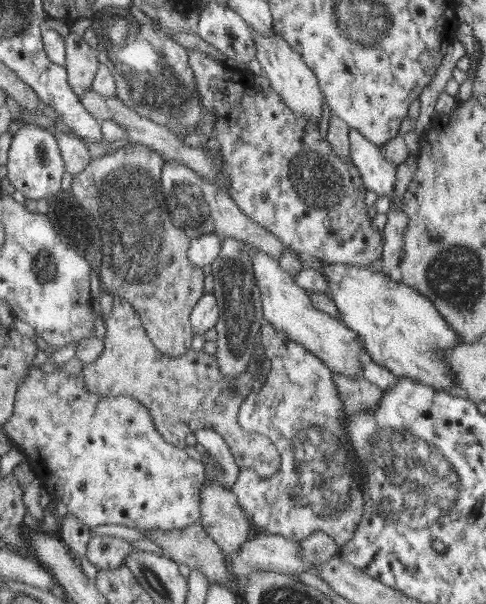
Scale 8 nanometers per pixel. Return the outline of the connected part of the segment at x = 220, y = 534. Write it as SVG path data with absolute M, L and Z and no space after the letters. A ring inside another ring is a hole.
M206 479L202 484L201 518L198 522L228 556L239 552L242 544L253 537L253 534L251 534L251 524L249 524L249 516L245 516L245 512L237 504L237 498L231 492L231 489L225 488L221 480L210 481Z

